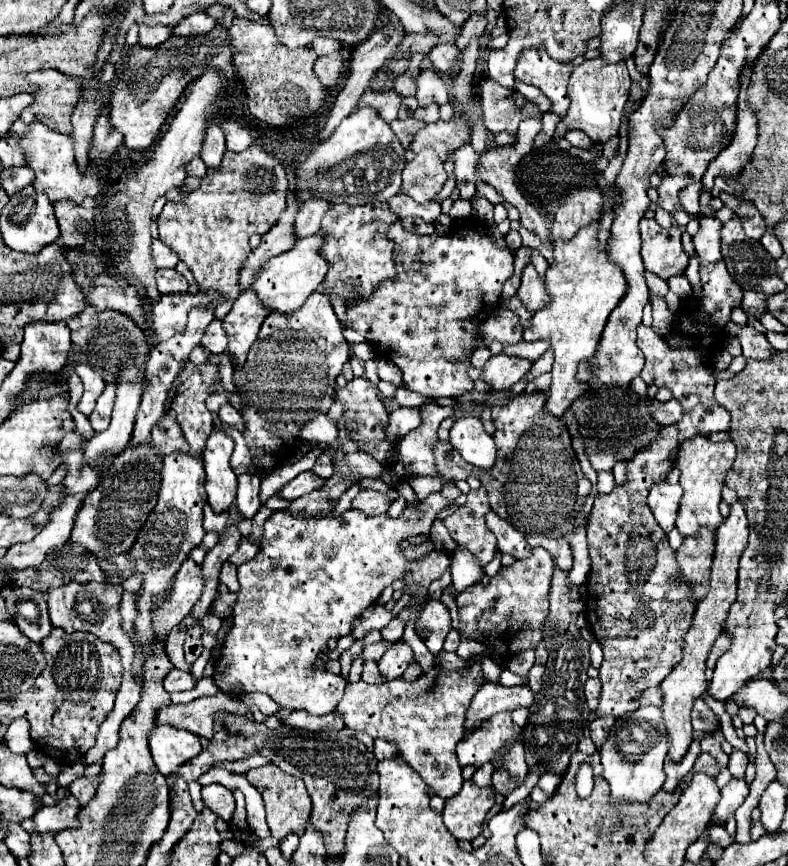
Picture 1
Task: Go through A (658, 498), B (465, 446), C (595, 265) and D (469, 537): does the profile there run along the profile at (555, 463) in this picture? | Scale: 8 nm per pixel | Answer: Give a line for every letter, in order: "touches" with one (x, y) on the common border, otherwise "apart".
A: apart
B: touches (496, 454)
C: touches (548, 412)
D: touches (487, 496)

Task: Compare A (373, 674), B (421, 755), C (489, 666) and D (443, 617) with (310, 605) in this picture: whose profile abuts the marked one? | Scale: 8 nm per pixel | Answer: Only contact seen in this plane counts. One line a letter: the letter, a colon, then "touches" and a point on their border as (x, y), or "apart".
A: apart
B: touches (341, 697)
C: apart
D: touches (419, 614)

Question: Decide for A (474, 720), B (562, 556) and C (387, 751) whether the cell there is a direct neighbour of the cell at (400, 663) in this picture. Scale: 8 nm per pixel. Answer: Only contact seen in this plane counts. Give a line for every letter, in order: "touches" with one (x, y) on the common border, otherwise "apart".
A: apart
B: apart
C: apart

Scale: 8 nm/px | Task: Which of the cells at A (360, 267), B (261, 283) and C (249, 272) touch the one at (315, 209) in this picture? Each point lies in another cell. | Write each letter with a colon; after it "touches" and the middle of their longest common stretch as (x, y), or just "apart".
A: touches (322, 216)
B: touches (309, 235)
C: touches (294, 223)

